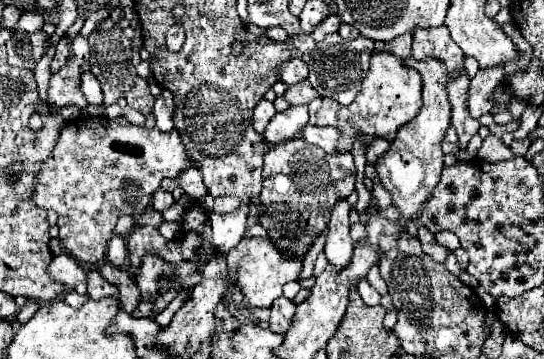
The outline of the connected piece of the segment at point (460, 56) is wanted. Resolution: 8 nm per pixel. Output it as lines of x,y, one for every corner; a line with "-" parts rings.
446,26
416,28
412,32
412,58
424,60
428,56
438,58
446,66
450,80
464,72
464,52
450,38

